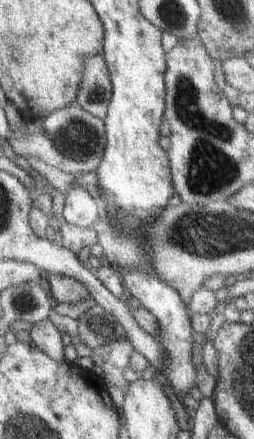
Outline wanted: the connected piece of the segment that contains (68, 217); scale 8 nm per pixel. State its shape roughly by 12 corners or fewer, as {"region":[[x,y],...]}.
{"region":[[82,187],[64,195],[60,221],[90,228],[96,199]]}

